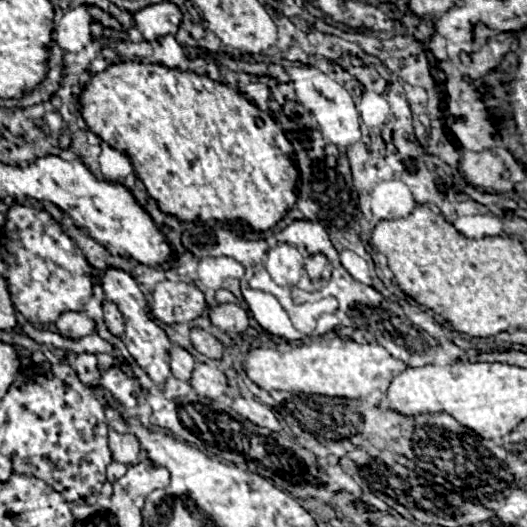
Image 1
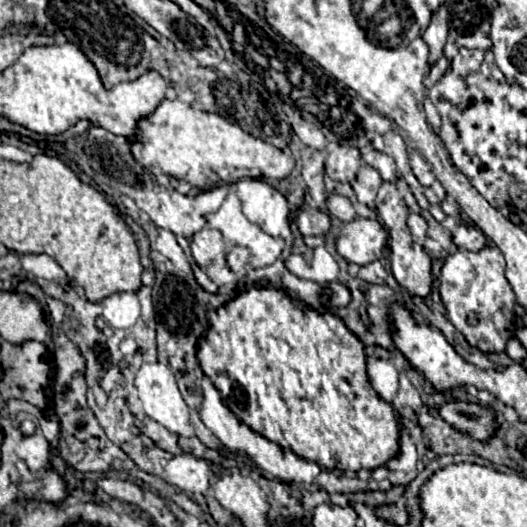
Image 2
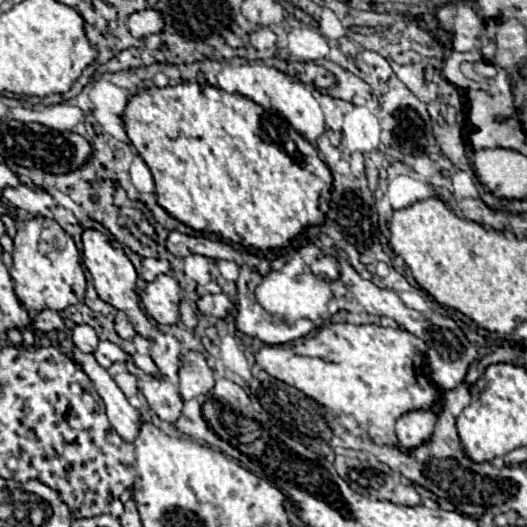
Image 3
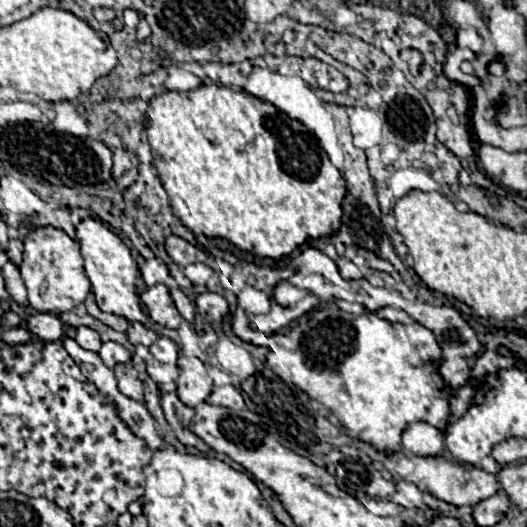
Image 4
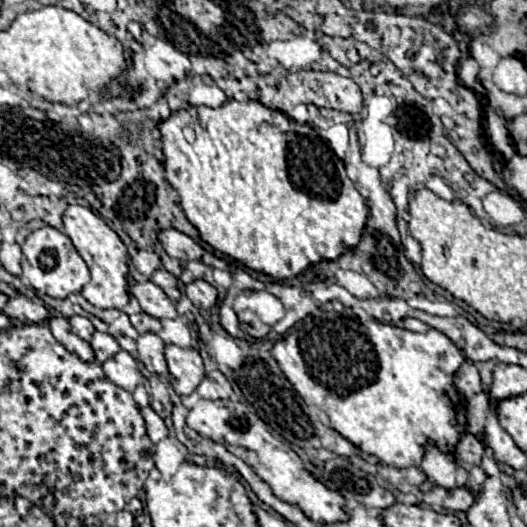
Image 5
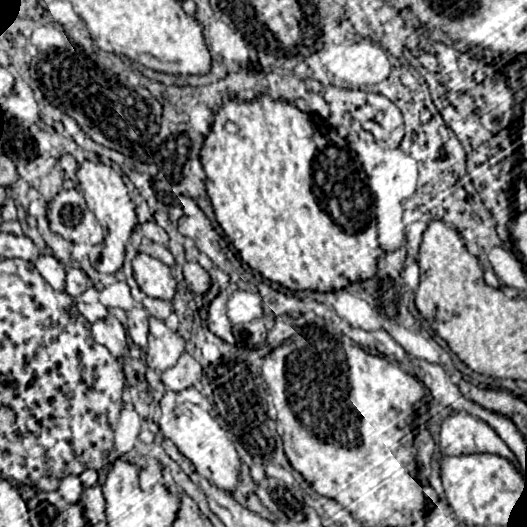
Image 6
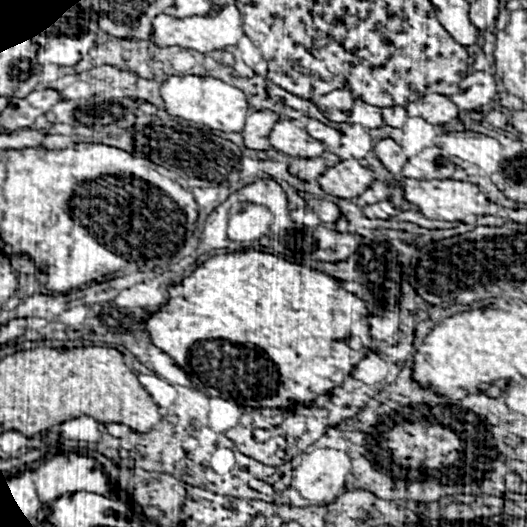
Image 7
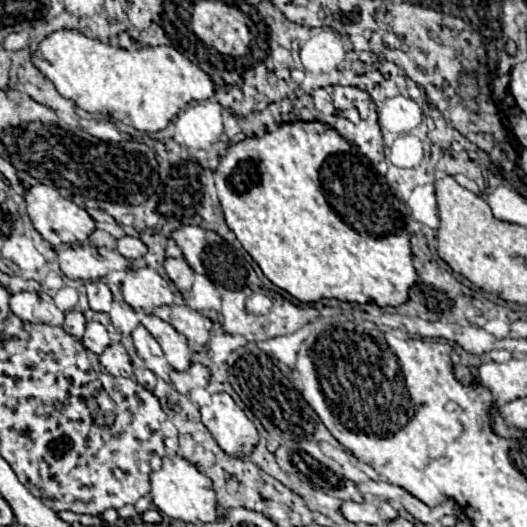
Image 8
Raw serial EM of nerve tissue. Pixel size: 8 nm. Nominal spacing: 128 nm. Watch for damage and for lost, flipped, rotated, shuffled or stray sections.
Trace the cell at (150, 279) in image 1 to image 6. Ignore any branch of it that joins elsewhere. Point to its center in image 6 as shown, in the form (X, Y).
(155, 233)

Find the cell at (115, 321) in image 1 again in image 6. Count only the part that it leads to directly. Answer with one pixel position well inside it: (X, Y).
(162, 310)

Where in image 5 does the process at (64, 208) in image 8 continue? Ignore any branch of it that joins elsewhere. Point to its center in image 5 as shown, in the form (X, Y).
(101, 248)

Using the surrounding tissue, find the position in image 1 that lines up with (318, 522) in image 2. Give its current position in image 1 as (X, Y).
(169, 17)

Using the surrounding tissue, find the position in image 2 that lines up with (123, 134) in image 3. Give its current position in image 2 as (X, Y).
(382, 413)

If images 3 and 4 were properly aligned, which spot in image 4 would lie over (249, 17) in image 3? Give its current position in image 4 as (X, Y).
(245, 10)

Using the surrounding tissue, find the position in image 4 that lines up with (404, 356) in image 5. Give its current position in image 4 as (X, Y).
(400, 349)

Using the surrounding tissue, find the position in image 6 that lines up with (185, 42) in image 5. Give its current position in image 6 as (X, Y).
(240, 20)

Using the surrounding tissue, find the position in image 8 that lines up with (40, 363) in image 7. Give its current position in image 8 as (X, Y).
(507, 291)

